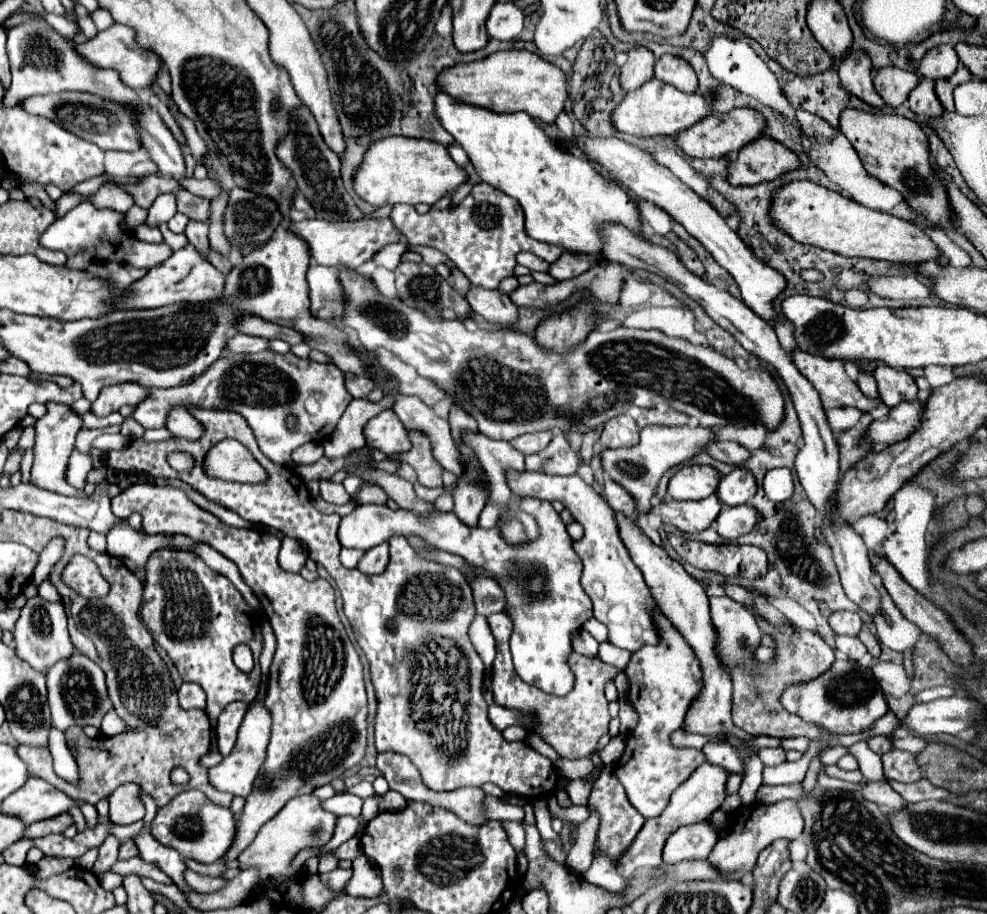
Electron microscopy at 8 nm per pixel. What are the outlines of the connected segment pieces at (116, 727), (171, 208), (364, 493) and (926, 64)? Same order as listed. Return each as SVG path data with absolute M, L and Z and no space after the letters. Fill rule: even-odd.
M110 709L106 715L104 715L104 721L102 721L102 731L104 735L116 735L124 729L124 721L120 721L120 717L116 715L114 709Z
M172 193L159 195L149 209L146 225L158 227L177 213L176 198Z
M364 485L356 499L358 503L386 503L388 495L384 495L384 489L380 489L378 485Z
M938 45L924 55L918 71L920 75L930 79L944 79L956 71L958 61L960 59L956 57L956 51L952 45Z

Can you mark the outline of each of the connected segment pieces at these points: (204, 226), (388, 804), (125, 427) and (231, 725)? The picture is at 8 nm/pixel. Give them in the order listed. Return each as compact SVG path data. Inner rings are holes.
M190 221L186 227L186 237L192 245L196 245L196 249L200 249L200 255L208 261L208 253L210 253L210 243L208 243L208 223L196 223Z
M392 789L386 791L384 795L376 795L376 799L378 799L380 811L400 811L402 807L406 807L406 799Z
M128 417L124 423L122 423L122 435L128 437L128 439L136 439L136 437L142 437L144 435L144 427L134 421L132 417Z
M230 703L216 725L216 737L218 737L218 747L222 755L228 755L232 751L238 734L238 725L248 709L248 703Z

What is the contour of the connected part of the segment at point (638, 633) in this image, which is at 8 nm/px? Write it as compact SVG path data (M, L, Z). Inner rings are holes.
M508 471L508 485L518 497L538 497L544 501L560 501L572 517L584 527L584 537L574 541L574 551L582 559L582 589L594 603L594 617L608 627L608 641L616 647L636 651L644 645L658 645L660 631L654 623L656 601L650 595L650 589L636 565L618 537L618 527L610 505L592 489L580 475L570 477L552 477L546 473L516 473Z

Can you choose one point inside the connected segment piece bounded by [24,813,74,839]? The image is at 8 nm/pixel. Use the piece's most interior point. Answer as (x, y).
(55, 824)

